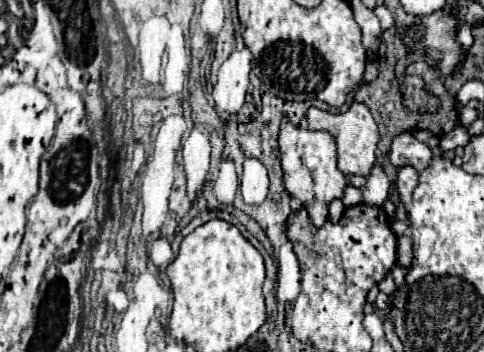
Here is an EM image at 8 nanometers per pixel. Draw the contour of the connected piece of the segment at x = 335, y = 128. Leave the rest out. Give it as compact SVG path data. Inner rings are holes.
M352 102L352 106L342 114L332 114L318 108L310 108L306 112L306 118L308 118L310 130L326 130L334 136L336 146L338 146L338 168L344 174L352 174L352 176L370 174L372 166L376 164L376 144L380 136L378 136L378 124L374 122L370 110L364 104Z

